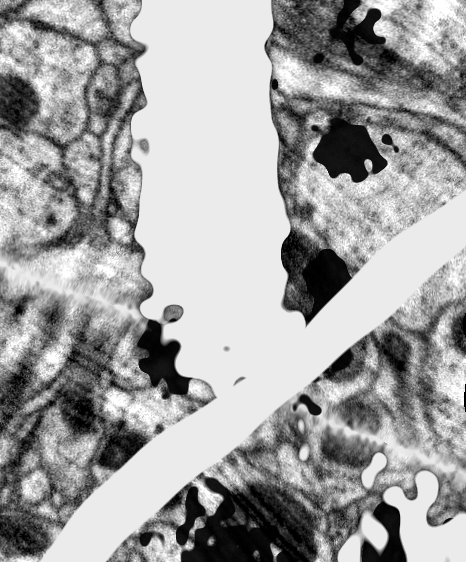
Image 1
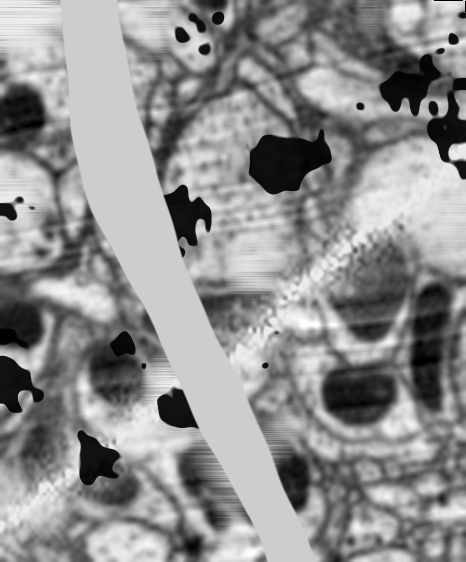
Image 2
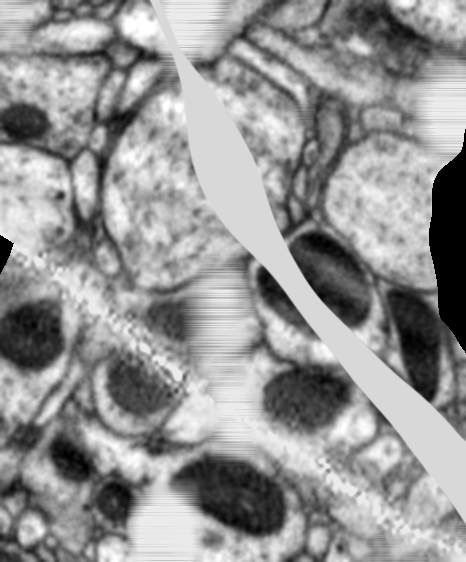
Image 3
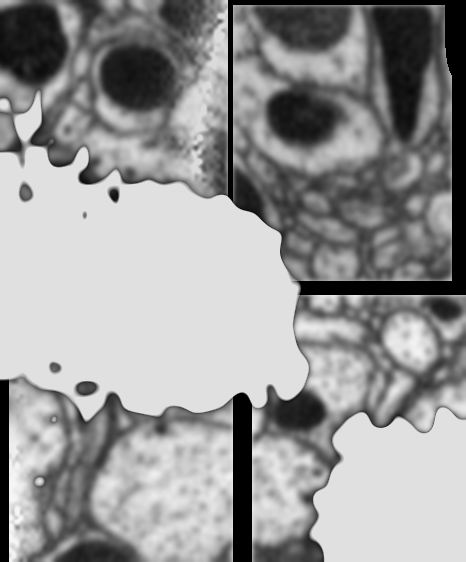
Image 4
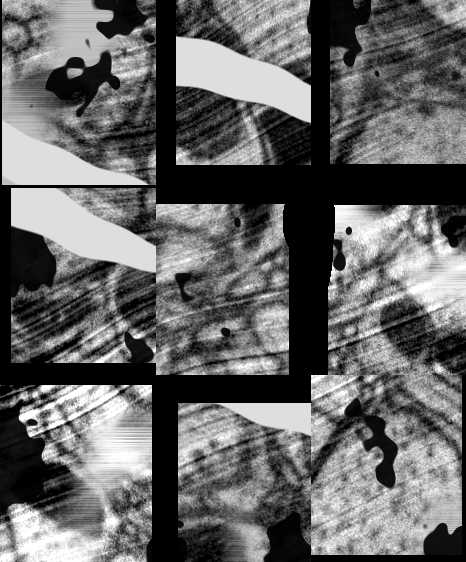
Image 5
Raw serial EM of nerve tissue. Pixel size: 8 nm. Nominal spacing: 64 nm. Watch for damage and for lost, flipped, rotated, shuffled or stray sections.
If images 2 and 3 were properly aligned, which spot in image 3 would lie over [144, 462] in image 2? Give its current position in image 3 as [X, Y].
[138, 484]

